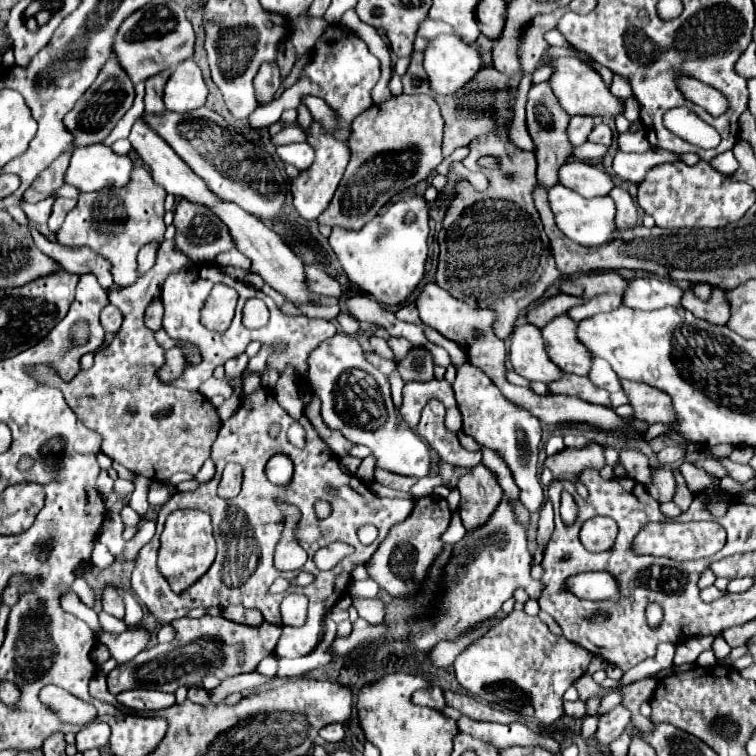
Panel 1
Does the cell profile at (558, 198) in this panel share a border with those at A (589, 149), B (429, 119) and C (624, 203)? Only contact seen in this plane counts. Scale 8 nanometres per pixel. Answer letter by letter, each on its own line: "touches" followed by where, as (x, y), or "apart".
A: apart
B: apart
C: touches (615, 210)

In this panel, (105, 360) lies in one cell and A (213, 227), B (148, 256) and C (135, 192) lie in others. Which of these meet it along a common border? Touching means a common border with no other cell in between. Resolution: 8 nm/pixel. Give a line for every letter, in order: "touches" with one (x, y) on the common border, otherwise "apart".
A: touches (183, 252)
B: touches (154, 261)
C: touches (129, 284)

